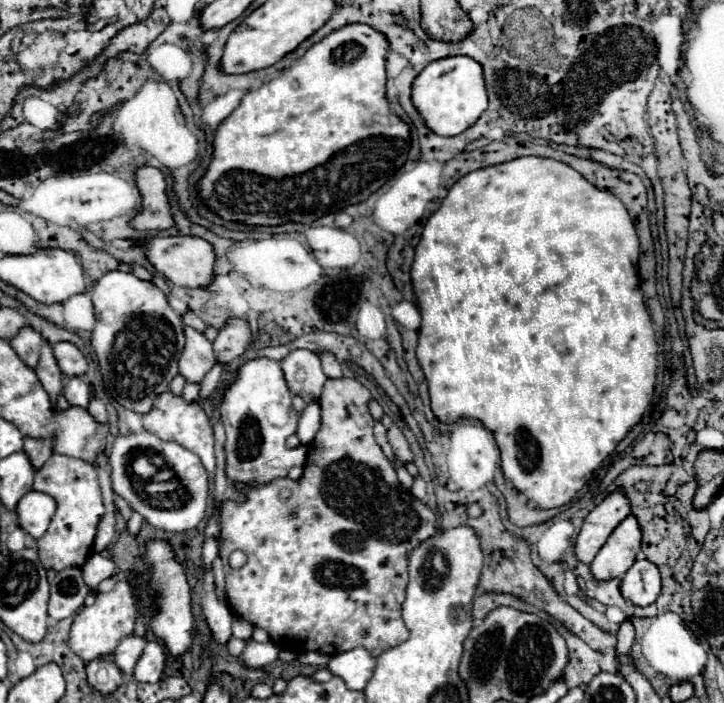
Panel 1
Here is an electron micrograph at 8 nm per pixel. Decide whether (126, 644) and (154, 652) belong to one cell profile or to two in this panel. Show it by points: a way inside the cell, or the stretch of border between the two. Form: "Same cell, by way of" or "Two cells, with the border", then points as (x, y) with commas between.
Two cells, with the border (132, 679), (132, 676), (134, 675), (135, 665), (137, 664), (138, 658), (141, 658), (141, 655), (143, 654), (147, 638)

